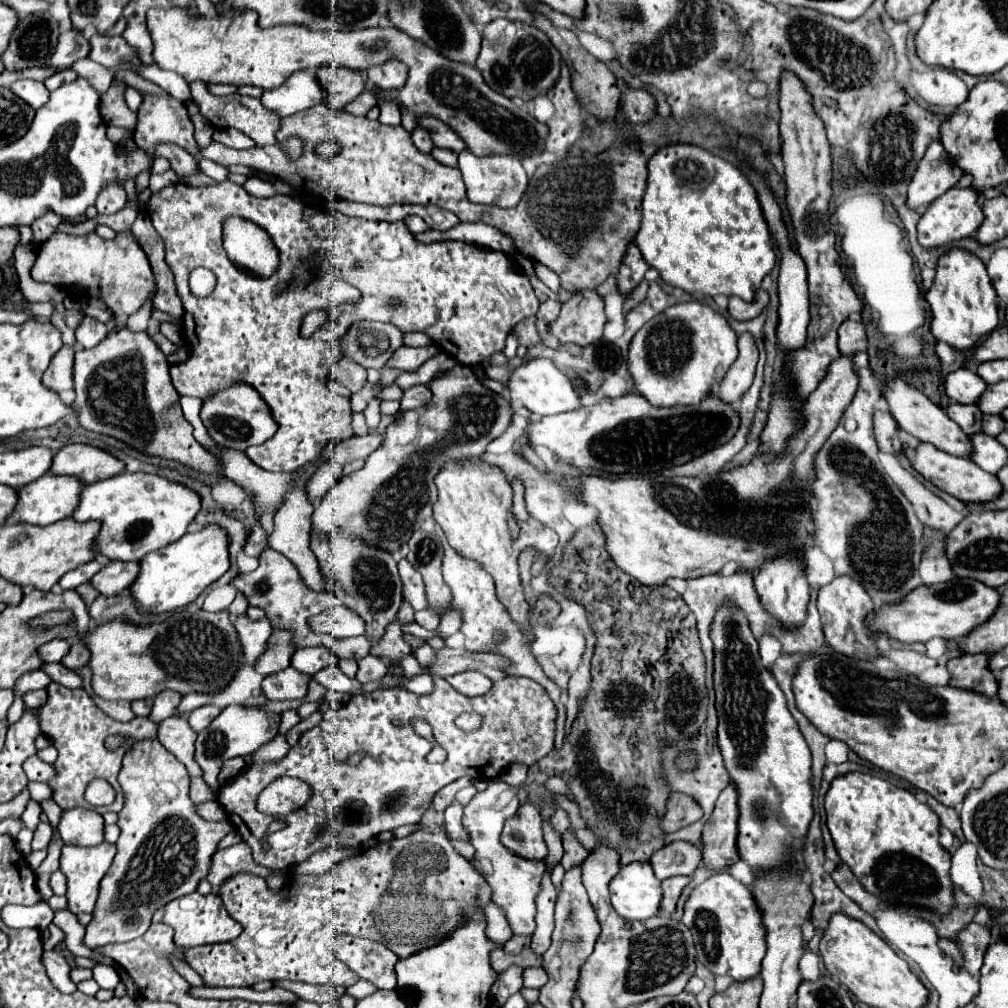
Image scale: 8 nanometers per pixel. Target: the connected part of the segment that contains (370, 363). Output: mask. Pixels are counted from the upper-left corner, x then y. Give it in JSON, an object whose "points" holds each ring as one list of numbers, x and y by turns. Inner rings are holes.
{"points":[[371,320,353,322,337,342,341,356,375,370,381,370,399,346,403,346,403,332,397,326]]}

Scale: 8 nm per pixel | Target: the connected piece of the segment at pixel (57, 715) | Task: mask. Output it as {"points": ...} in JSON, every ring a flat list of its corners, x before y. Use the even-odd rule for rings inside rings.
{"points":[[51,682,51,684,47,684,45,690,47,690,47,702,43,706,35,708,35,716,39,718,41,732,45,736,49,736,53,740,53,746,59,750,59,758,53,764,55,776,47,782,53,790,53,800,63,810,75,808,75,806,93,808,89,802,85,802,83,792,91,780,105,778,117,790,117,800,111,806,95,806,95,810,99,814,119,812,125,804,125,794,123,794,121,786,117,784,121,760,134,742,143,740,143,738,157,738,157,724,149,718,133,718,131,722,117,722,111,716,107,716,103,710,99,710,95,706,95,702,89,698,89,694,81,688,71,690,71,688,65,688,65,686],[113,734,125,734,127,736,127,742,117,752,109,752,105,748,105,738,113,736]]}

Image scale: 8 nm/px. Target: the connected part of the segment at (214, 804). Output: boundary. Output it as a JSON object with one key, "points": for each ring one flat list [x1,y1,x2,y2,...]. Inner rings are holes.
{"points":[[217,801,205,802,196,805,197,813,205,820,211,822,221,821,226,818,225,809]]}

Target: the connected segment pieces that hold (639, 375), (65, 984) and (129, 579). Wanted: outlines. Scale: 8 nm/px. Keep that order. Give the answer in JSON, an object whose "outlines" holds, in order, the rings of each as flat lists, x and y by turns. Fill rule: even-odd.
{"outlines":[[[685,302,685,304,675,304,663,314,657,314,647,322,639,334,631,340,629,346,629,372,633,380,637,382,637,392,643,394,653,406,675,406,675,404,699,404,713,386,717,386,729,366,737,360,737,334,721,316,715,312,711,306,701,304,701,302]],[[51,950,51,952,45,952,43,954,43,964,47,968,47,976,51,978,53,986,63,992,63,994,71,994,77,990,77,986,69,980,69,964,63,956,63,952,59,950]],[[111,560,107,566,101,568,91,578,91,584,97,588,99,594,103,596,115,596,121,594,125,588,129,588,139,574,139,562,121,562,121,560]]]}

